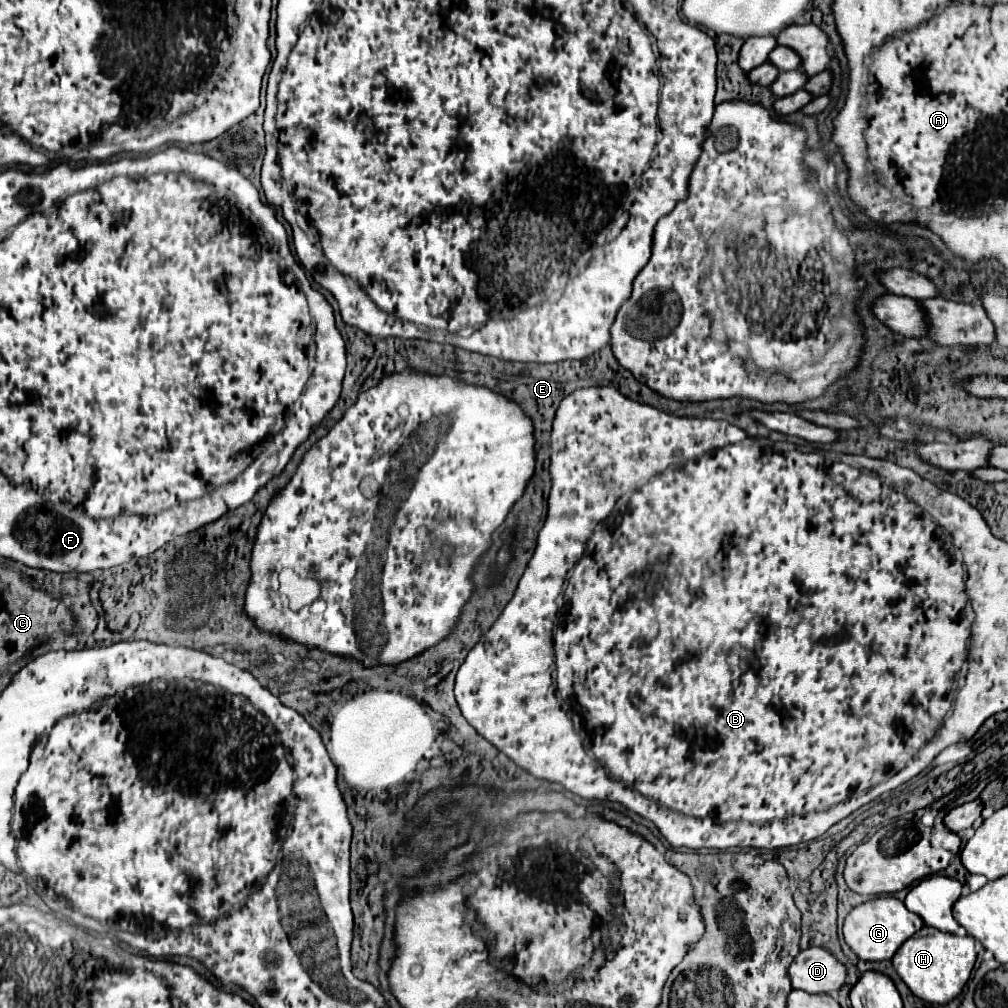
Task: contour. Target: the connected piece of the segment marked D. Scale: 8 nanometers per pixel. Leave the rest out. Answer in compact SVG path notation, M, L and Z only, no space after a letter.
M812 946L802 950L788 968L792 988L808 994L836 994L848 976L846 966L828 950Z

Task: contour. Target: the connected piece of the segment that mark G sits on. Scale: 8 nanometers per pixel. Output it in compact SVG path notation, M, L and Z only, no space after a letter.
M878 896L868 902L856 906L844 920L844 940L858 954L860 960L890 960L896 950L906 942L912 934L916 934L924 926L924 920L910 912L902 900L894 896Z

